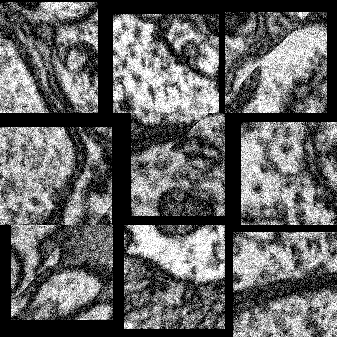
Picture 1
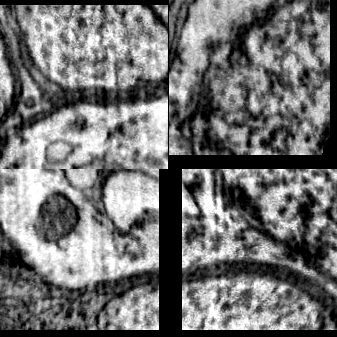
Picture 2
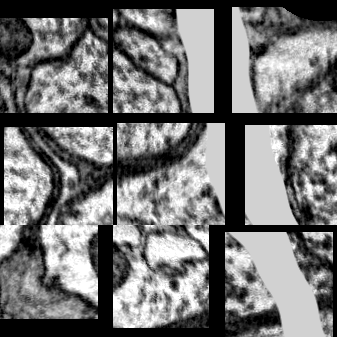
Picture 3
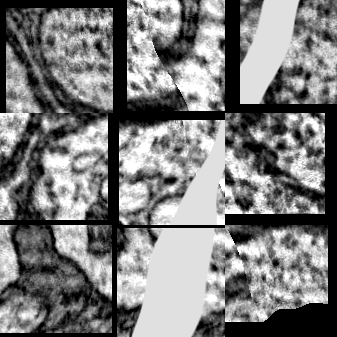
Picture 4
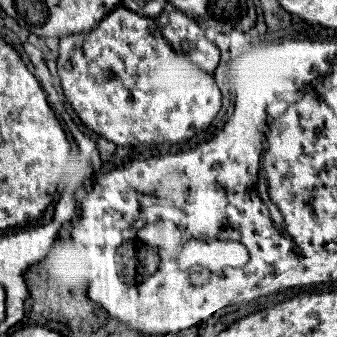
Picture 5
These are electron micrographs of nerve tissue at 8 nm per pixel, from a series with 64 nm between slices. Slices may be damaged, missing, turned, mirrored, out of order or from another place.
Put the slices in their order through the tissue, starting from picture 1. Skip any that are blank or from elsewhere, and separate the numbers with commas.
1, 5, 3, 4, 2

